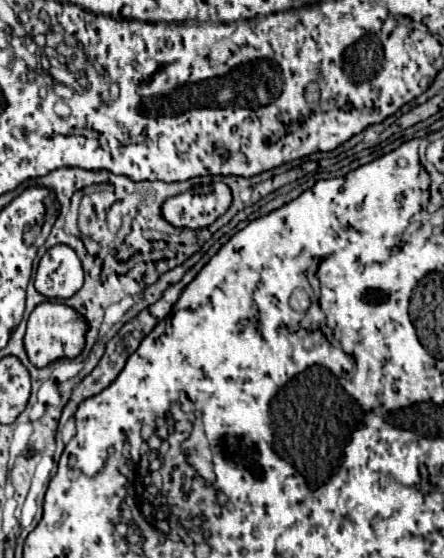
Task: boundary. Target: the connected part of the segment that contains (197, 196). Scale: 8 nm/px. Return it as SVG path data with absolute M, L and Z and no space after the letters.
M211 183L209 191L201 191L199 187L189 189L181 195L175 195L163 203L163 217L175 227L189 227L189 229L203 229L211 225L217 217L221 217L231 207L231 189L225 183Z

